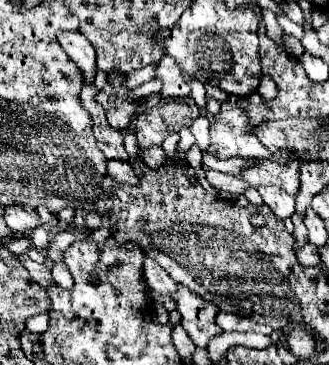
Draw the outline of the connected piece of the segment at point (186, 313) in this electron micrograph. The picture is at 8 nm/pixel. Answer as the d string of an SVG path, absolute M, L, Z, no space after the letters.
M177 285L177 291L171 295L175 309L181 313L181 327L193 339L199 349L207 349L207 341L221 333L221 327L215 323L219 307L185 285Z

